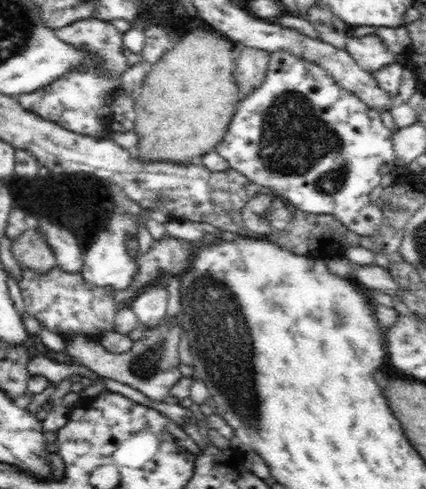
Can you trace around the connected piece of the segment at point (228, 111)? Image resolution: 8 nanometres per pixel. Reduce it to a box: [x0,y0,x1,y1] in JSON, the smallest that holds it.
[133,24,242,164]

